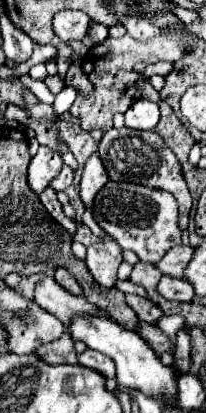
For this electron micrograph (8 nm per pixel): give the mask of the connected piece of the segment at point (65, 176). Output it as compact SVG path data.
M63 165L61 173L51 181L51 187L53 187L55 191L65 191L71 183L73 183L73 169L67 167L67 165Z

